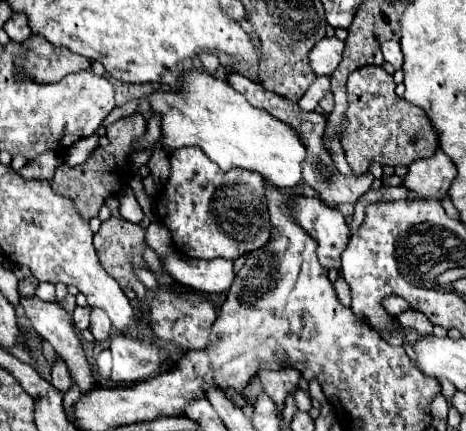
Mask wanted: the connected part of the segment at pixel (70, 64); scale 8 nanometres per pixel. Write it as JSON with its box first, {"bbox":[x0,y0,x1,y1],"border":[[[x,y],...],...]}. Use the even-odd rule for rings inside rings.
{"bbox":[17,36,91,82],"border":[[[31,36],[23,44],[29,48],[29,54],[19,58],[17,64],[37,82],[59,82],[63,76],[91,66],[85,56],[73,54],[65,48],[55,48],[41,36]]]}

